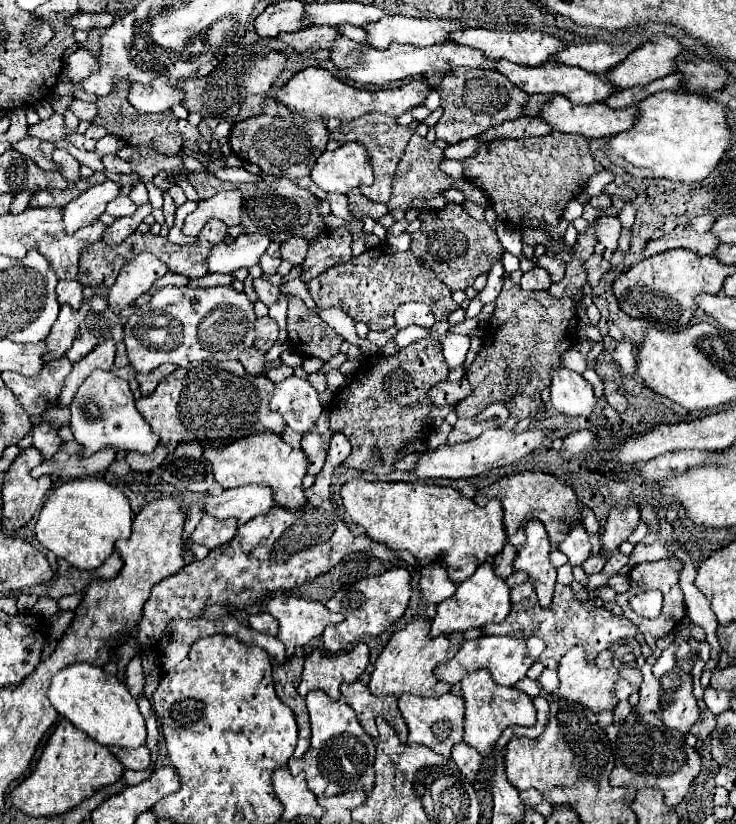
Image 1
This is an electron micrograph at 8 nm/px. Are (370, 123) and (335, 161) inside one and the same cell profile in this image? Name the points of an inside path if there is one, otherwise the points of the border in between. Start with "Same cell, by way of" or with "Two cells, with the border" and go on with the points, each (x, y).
Two cells, with the border (341, 145), (357, 142), (367, 151), (368, 159), (373, 169), (374, 182), (373, 185), (362, 185), (359, 187)

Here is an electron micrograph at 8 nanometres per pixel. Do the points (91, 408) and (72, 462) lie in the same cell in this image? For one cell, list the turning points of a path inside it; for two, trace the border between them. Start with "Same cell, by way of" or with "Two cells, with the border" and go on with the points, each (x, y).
Two cells, with the border (75, 439), (80, 444)

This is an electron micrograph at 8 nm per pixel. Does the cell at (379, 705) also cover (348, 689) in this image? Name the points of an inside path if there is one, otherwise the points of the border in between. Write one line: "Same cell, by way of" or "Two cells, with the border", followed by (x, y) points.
Same cell, by way of (360, 699)

